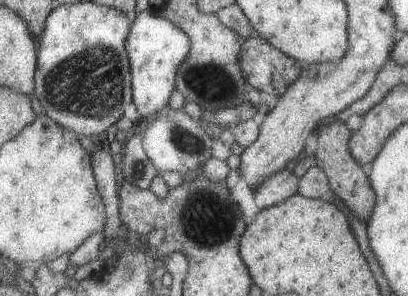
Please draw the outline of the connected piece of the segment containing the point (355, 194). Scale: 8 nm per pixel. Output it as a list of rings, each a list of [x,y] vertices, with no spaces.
[[[332,120],[331,124],[320,126],[317,134],[318,149],[315,155],[319,167],[327,173],[336,196],[348,207],[351,214],[368,223],[376,210],[377,193],[365,168],[352,155],[350,140],[353,133],[343,121]]]

